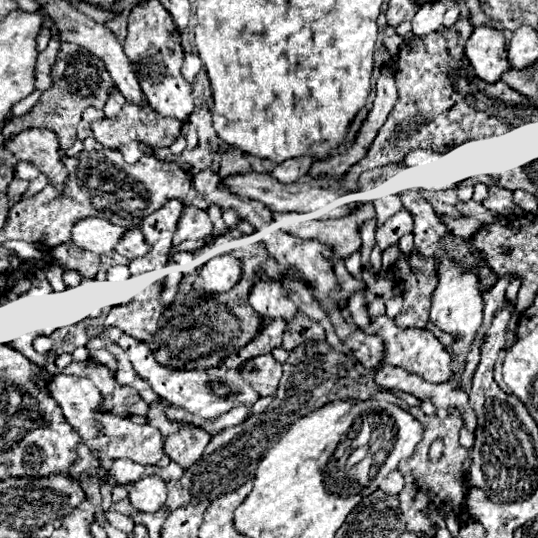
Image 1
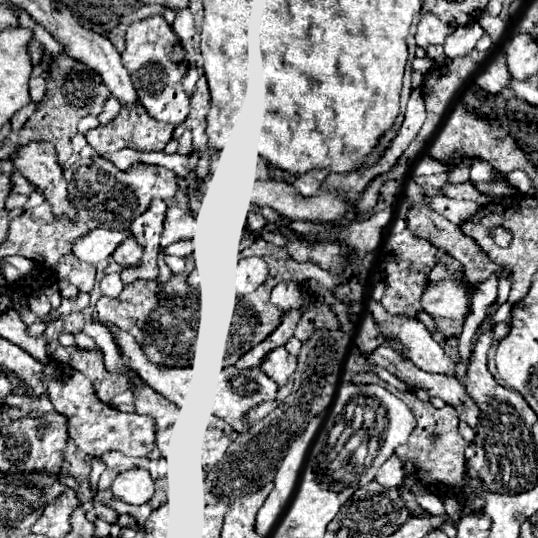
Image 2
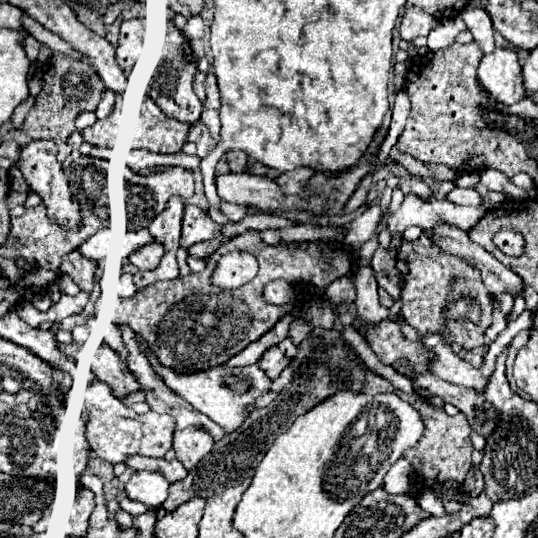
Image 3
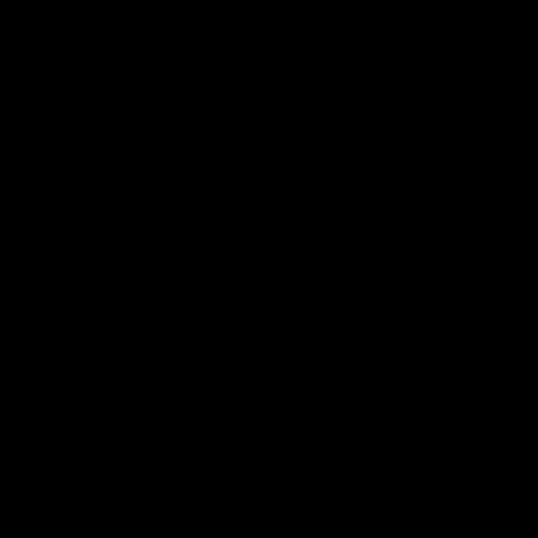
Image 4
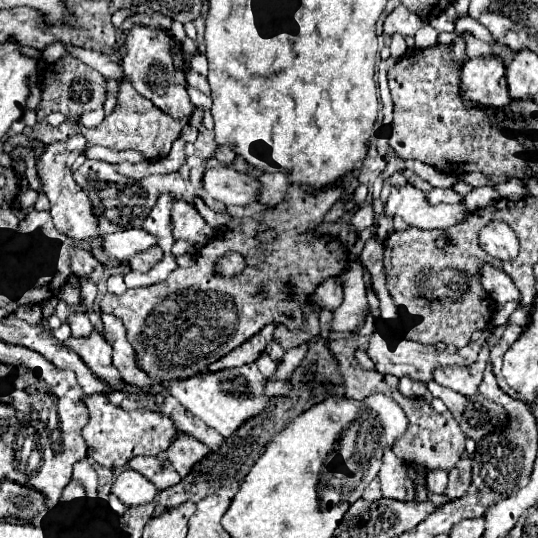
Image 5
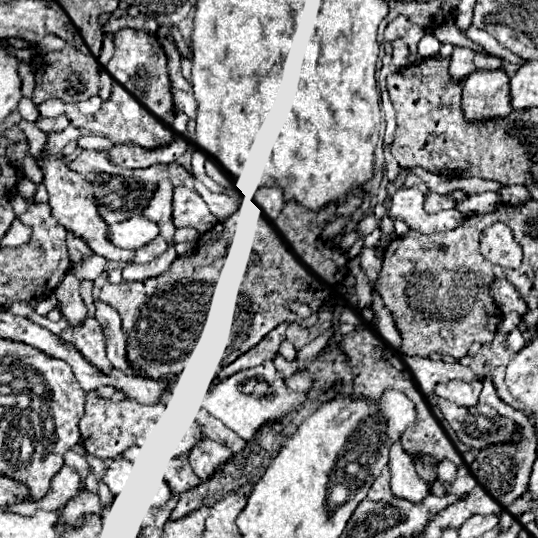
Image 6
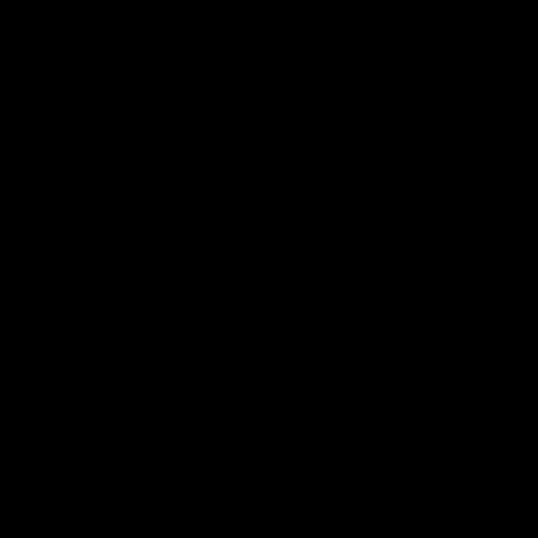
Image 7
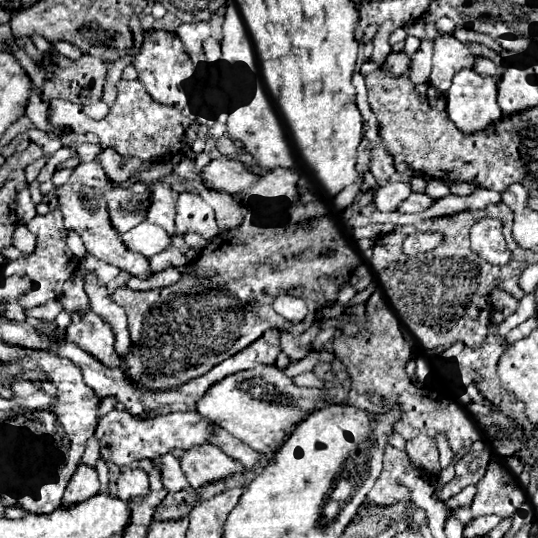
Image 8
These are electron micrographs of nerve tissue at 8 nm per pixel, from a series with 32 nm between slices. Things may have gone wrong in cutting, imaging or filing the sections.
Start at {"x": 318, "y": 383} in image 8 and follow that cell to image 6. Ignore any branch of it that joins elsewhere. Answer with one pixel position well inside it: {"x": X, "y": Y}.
{"x": 302, "y": 382}

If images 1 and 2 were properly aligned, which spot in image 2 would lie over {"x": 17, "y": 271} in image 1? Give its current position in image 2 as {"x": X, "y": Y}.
{"x": 15, "y": 287}

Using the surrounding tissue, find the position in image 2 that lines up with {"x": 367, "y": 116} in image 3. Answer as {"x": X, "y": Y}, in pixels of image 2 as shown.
{"x": 379, "y": 122}

